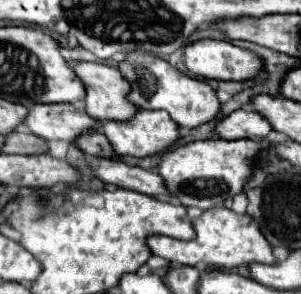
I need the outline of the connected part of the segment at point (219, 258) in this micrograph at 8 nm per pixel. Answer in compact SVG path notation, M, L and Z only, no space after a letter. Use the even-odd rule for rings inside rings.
M209 209L199 219L193 221L193 227L197 231L197 237L193 241L179 241L173 237L161 237L153 235L147 239L149 249L153 255L159 255L167 259L173 265L199 265L205 263L215 269L233 269L239 265L251 265L251 263L275 263L273 249L269 241L259 231L255 219L249 215L237 215L231 209Z

